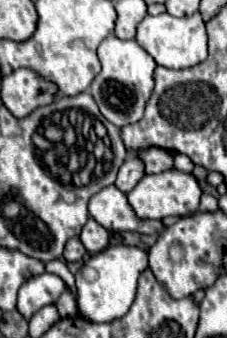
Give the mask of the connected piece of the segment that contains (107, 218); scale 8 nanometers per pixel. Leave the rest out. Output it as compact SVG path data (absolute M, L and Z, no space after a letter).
M106 186L98 194L90 198L88 204L90 216L104 226L106 230L116 232L138 232L138 234L156 234L164 230L160 220L140 220L132 206L128 206L128 198L116 186Z

